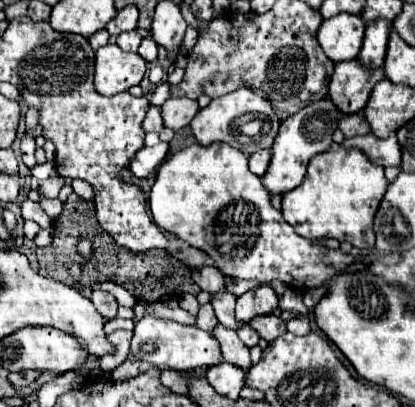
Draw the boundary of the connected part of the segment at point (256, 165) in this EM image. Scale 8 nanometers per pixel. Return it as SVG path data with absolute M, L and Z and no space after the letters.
M258 150L250 156L250 170L256 174L256 176L264 176L264 172L268 170L270 166L270 158L272 158L272 152L270 150Z

